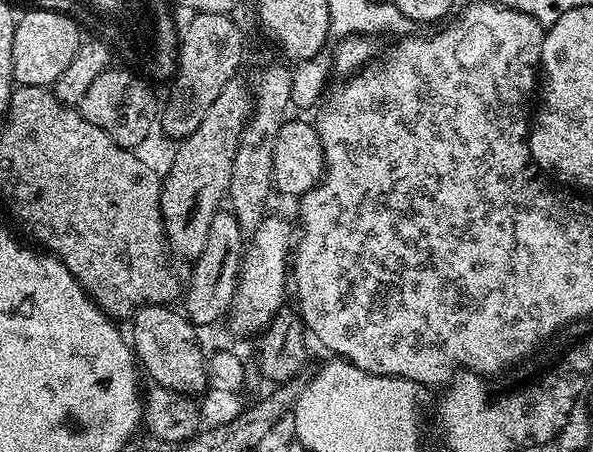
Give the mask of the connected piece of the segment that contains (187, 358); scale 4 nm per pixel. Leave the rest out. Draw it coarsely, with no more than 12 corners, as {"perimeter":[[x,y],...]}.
{"perimeter":[[147,304],[131,319],[135,359],[157,387],[192,398],[209,382],[199,329]]}

